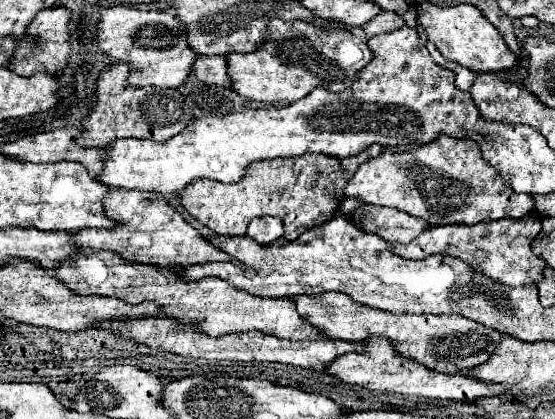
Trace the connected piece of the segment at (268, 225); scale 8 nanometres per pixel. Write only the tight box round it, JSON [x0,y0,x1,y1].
[247,216,283,246]

